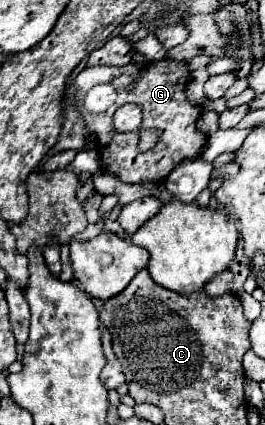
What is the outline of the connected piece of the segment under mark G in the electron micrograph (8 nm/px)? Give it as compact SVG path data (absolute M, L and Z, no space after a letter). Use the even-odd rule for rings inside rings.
M160 59L160 61L148 61L146 67L136 67L138 63L130 61L124 67L108 67L108 65L98 65L98 67L86 67L82 73L78 73L74 85L76 85L76 101L78 109L84 115L86 129L90 133L96 131L98 139L98 151L102 159L102 167L116 175L124 183L156 183L168 177L168 173L184 159L194 159L202 153L206 145L206 137L196 131L196 119L200 117L200 109L188 103L186 99L186 85L190 81L190 71L188 65L182 61L174 59ZM100 83L110 83L118 91L118 99L108 107L104 113L91 113L83 107L84 95L94 86ZM136 83L134 89L130 85ZM134 103L142 109L142 129L158 129L160 131L160 141L156 143L154 149L146 153L138 153L138 139L140 131L132 133L120 133L114 129L110 117L112 113L126 105Z

